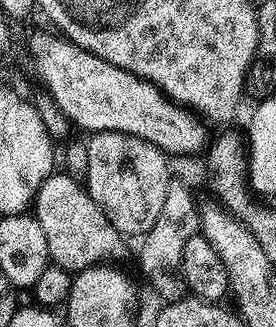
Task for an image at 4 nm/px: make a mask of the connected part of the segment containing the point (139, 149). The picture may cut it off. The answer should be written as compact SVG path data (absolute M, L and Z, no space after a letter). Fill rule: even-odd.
M120 131L94 132L86 142L88 148L88 172L84 179L86 193L96 200L98 207L108 216L112 228L124 236L146 234L160 208L164 208L164 196L168 196L168 184L172 181L167 155L151 142L145 142Z

